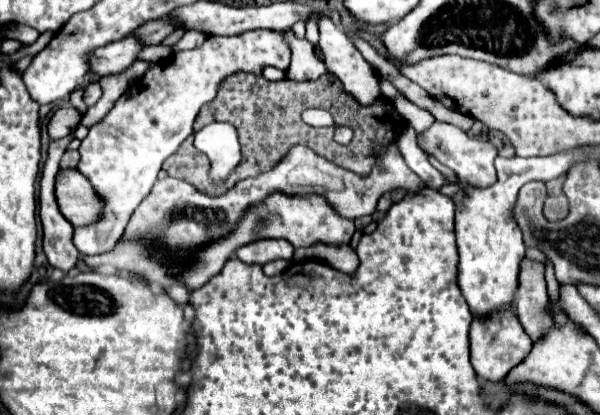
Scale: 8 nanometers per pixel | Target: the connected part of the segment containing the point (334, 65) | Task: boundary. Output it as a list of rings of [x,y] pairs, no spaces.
[[[320,18],[320,48],[324,52],[324,64],[326,68],[340,78],[344,88],[360,100],[360,104],[370,104],[380,96],[380,84],[372,72],[372,66],[362,58],[362,54],[352,46],[348,36],[340,26],[336,26],[330,18]]]

